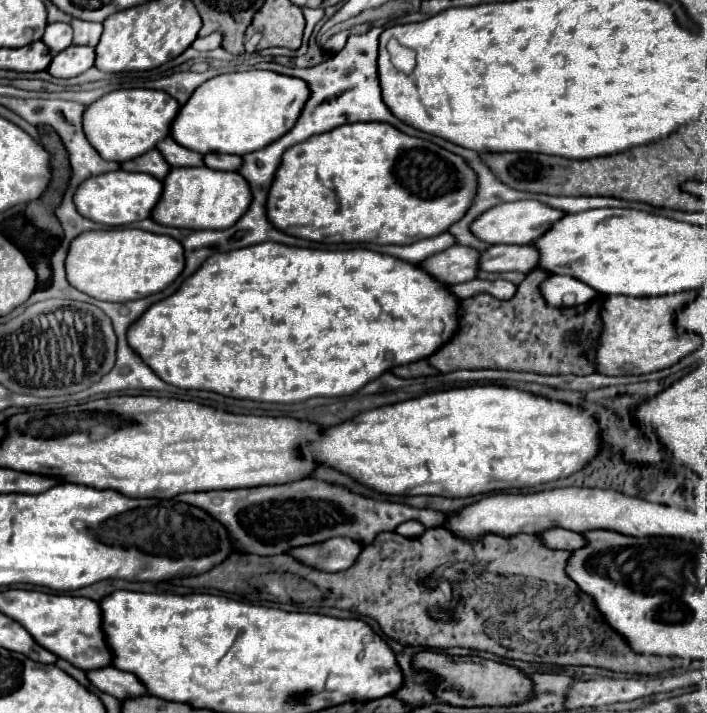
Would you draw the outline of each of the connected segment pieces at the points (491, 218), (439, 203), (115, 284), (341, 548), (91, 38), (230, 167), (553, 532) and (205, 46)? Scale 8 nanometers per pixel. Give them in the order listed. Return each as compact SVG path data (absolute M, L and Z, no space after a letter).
M514 201L514 203L502 203L492 209L488 209L484 215L480 215L472 223L472 233L488 241L492 245L496 243L510 243L510 245L522 245L522 243L534 243L544 235L556 221L560 221L566 213L560 209L554 209L550 205L544 205L540 201Z
M348 123L284 153L266 207L274 227L294 237L320 243L408 245L448 231L472 207L476 193L478 175L464 157L432 141L410 137L388 123Z
M108 229L78 235L66 257L68 281L82 293L100 301L128 303L164 291L184 271L184 247L170 235L140 229Z
M332 537L322 543L292 547L288 554L299 560L302 565L312 567L316 571L336 573L352 567L360 551L362 551L362 545L356 541L344 539L344 537Z
M72 19L72 29L74 29L74 45L88 45L96 47L100 35L102 35L102 23L90 23L90 21L80 21Z
M208 153L204 155L204 163L210 169L220 169L220 171L238 171L244 163L240 155L224 155L224 153Z
M552 527L548 531L542 531L538 539L550 549L564 549L564 551L574 551L576 547L584 545L584 537L580 533L574 533L562 527Z
M212 33L208 37L202 37L202 39L196 39L192 43L192 47L196 51L210 51L210 49L218 49L220 47L220 33Z

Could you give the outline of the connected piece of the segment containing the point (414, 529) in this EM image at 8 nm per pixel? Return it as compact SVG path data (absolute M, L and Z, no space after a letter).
M406 521L406 523L402 523L398 529L396 529L396 533L400 533L400 535L404 535L404 537L418 537L418 535L422 535L424 533L424 525L420 525L418 521Z

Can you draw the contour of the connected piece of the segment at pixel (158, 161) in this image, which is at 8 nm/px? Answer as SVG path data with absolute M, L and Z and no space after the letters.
M148 151L148 155L142 155L140 159L132 159L128 163L122 163L124 171L140 171L140 173L148 173L160 181L166 179L166 175L170 173L170 165L164 159L164 155L160 151Z

